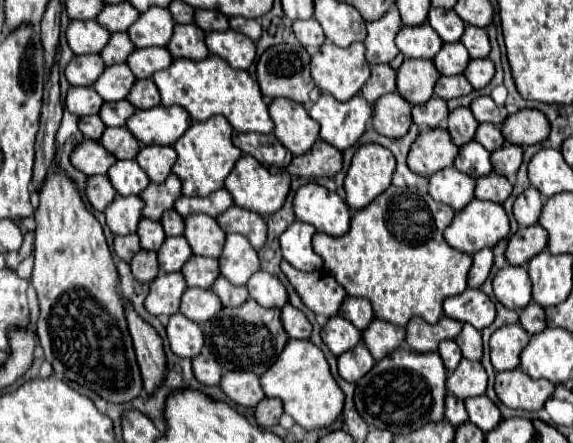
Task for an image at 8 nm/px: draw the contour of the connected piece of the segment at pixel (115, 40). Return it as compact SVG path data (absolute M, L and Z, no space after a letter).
M116 32L112 34L112 42L108 42L108 46L100 52L100 56L104 58L106 66L114 66L124 64L134 50L136 46L130 42L130 36L126 32Z

